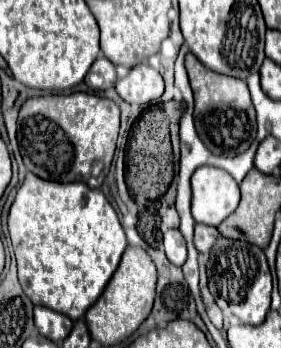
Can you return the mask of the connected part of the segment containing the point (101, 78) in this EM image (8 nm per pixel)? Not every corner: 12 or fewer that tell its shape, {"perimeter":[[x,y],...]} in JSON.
{"perimeter":[[98,56],[84,78],[94,92],[116,84],[116,68],[106,56]]}

